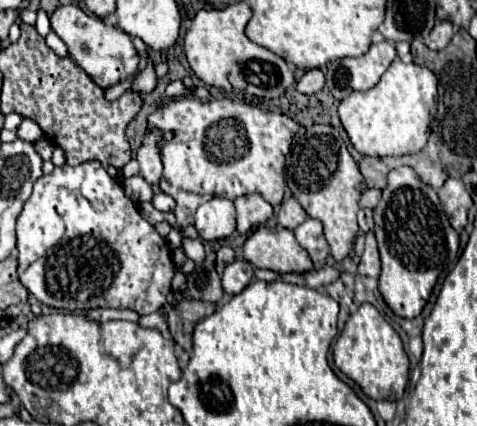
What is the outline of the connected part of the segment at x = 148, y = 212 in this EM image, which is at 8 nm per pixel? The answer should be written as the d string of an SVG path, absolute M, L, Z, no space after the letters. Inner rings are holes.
M143 202L143 204L141 204L141 216L143 216L147 222L151 222L151 224L169 222L173 228L177 228L177 230L181 232L181 228L179 228L177 222L175 222L175 216L173 216L173 214L167 214L167 212L157 212L151 202Z

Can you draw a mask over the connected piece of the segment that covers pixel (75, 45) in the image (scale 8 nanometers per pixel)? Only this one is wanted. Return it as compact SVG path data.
M59 6L51 14L51 28L65 42L69 58L101 88L111 88L137 74L139 54L131 42L131 36L123 30L105 24L93 14L85 14L79 6Z

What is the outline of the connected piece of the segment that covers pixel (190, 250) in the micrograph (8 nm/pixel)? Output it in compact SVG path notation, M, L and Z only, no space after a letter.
M183 236L181 248L185 252L187 258L191 258L195 264L201 264L205 260L205 250L203 250L203 242L199 238L187 238Z

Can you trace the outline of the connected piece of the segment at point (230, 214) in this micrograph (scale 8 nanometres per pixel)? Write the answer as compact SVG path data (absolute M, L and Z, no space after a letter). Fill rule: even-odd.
M211 198L195 212L195 228L201 240L229 238L235 226L235 206L229 198Z

